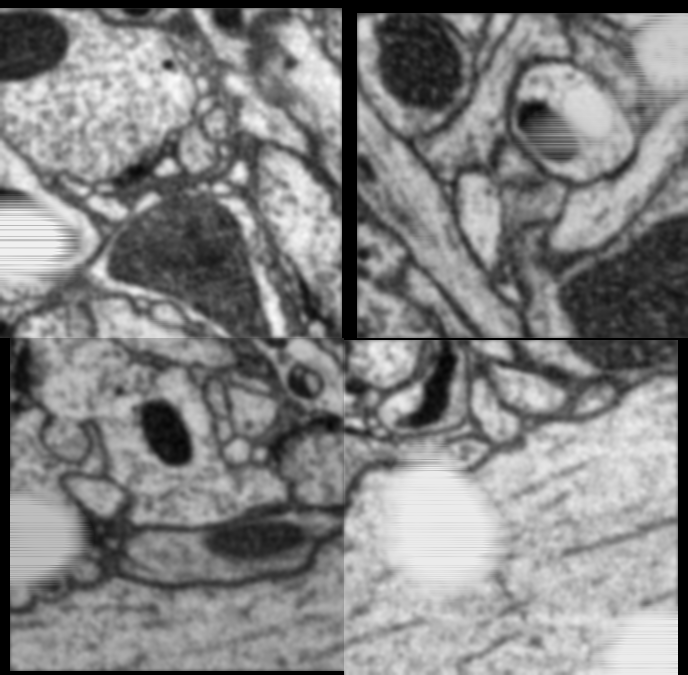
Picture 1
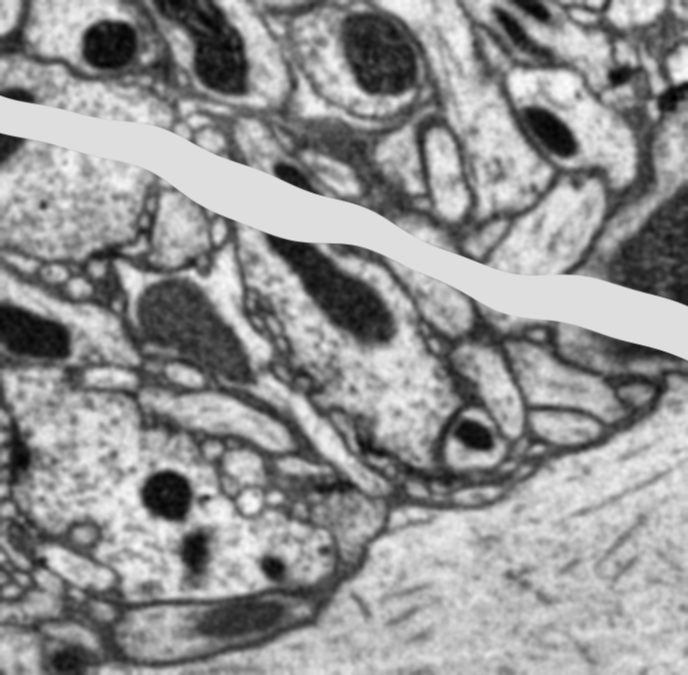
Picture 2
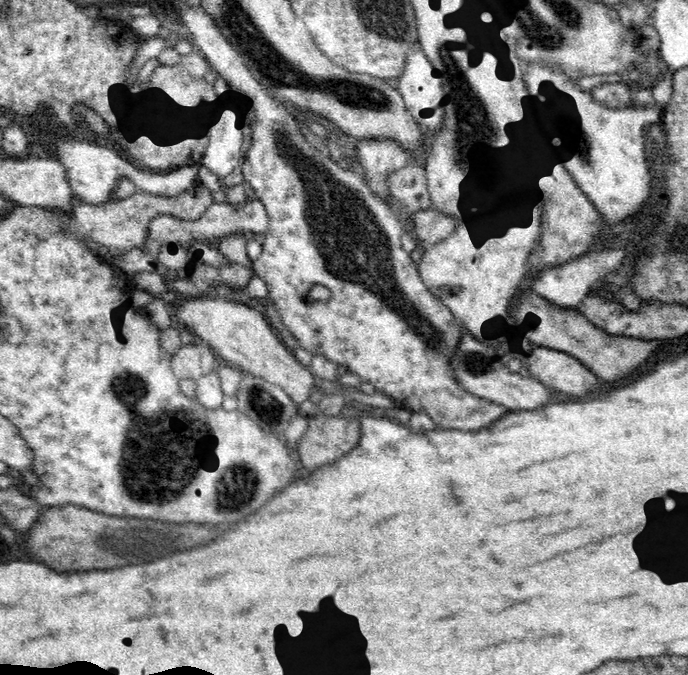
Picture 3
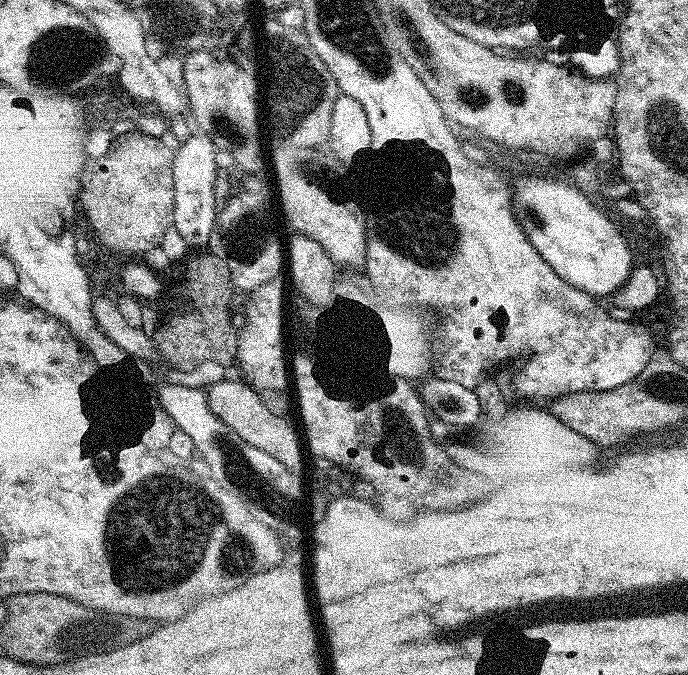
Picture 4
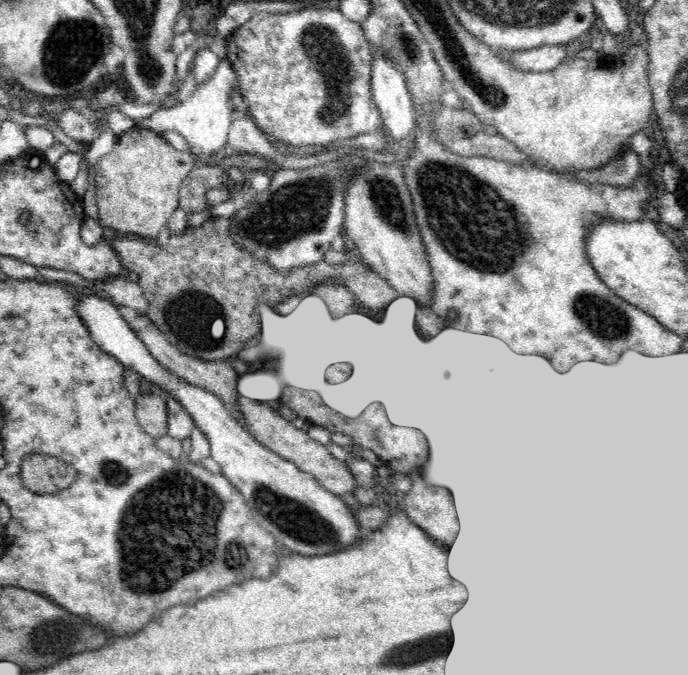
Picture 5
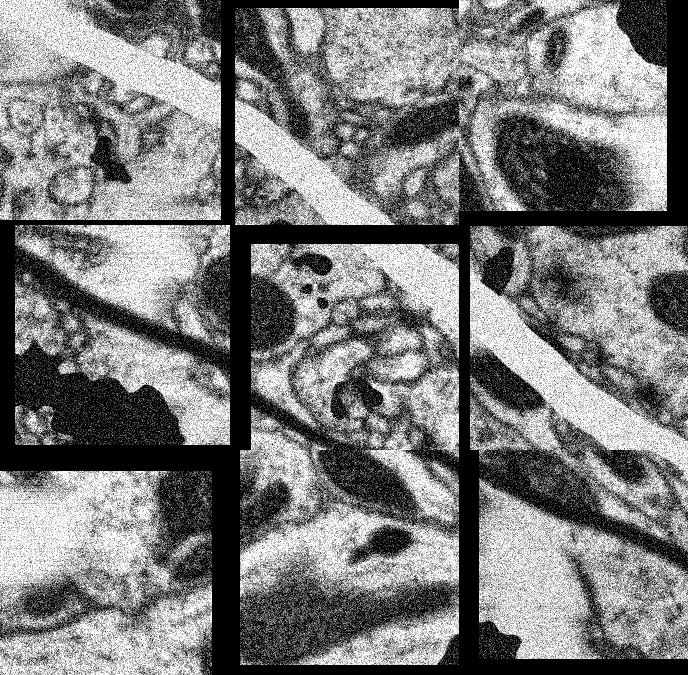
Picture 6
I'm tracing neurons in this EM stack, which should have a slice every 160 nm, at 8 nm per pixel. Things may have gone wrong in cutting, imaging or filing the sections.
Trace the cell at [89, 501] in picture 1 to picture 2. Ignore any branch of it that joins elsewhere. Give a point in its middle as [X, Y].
[79, 571]

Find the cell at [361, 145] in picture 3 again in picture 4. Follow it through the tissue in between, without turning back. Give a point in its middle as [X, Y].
[313, 274]

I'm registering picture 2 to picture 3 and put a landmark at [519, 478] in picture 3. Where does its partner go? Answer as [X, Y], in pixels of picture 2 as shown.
[558, 533]

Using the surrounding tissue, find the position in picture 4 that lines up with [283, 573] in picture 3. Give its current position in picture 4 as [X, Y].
[286, 644]

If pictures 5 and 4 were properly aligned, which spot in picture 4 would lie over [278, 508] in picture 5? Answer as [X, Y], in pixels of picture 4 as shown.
[276, 510]

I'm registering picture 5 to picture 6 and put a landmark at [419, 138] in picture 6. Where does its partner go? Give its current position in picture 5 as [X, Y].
[339, 185]

